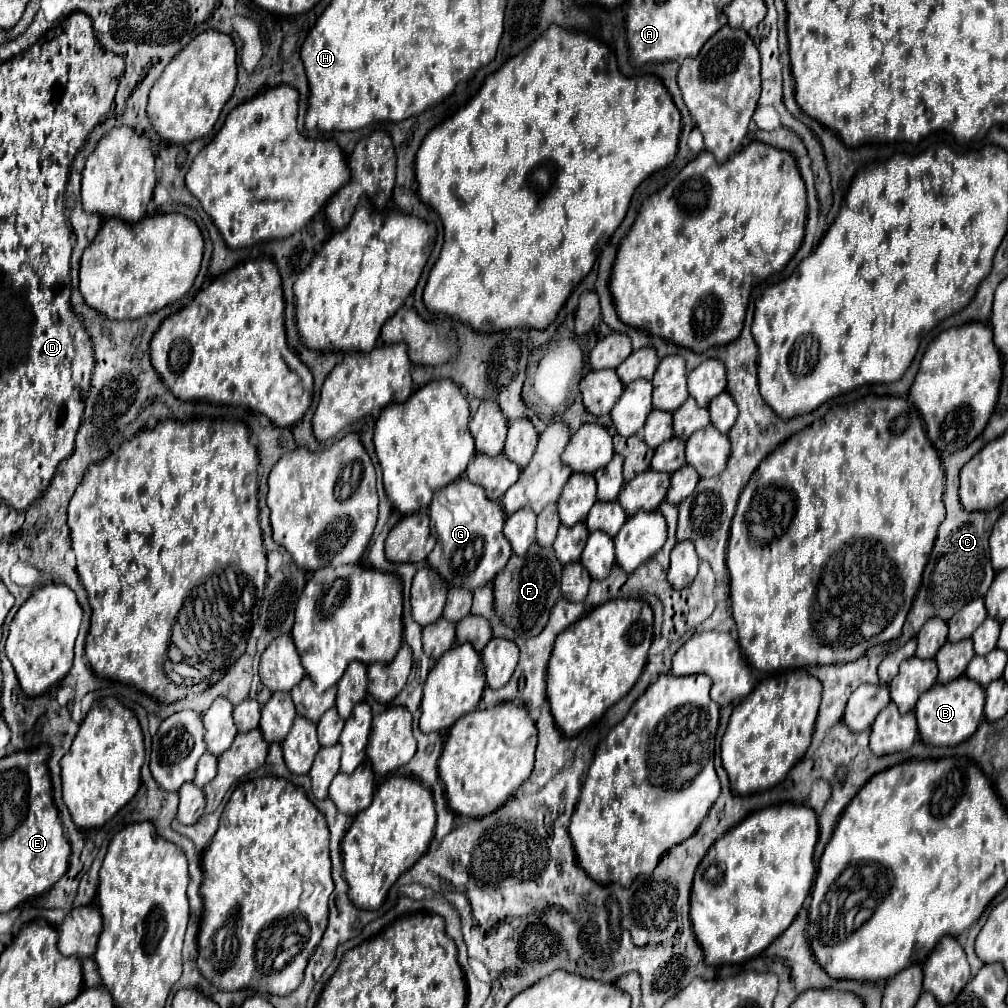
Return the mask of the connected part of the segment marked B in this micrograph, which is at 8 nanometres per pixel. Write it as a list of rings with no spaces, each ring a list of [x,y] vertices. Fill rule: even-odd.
[[[964,675],[946,685],[940,683],[932,685],[928,691],[924,691],[924,695],[920,695],[914,707],[920,739],[932,747],[950,747],[966,741],[968,737],[972,737],[978,723],[982,721],[984,699],[986,699],[984,687],[980,687],[978,683],[974,683]]]

